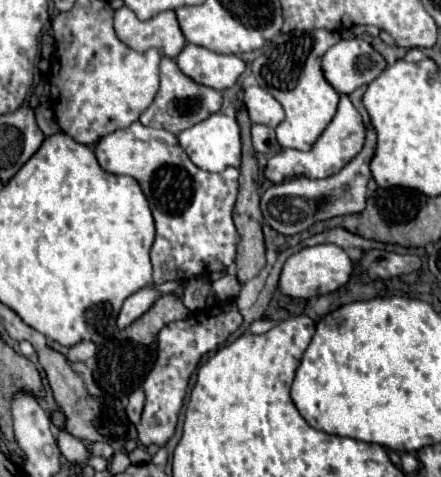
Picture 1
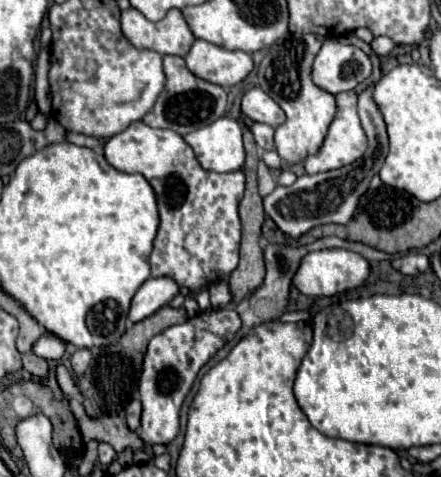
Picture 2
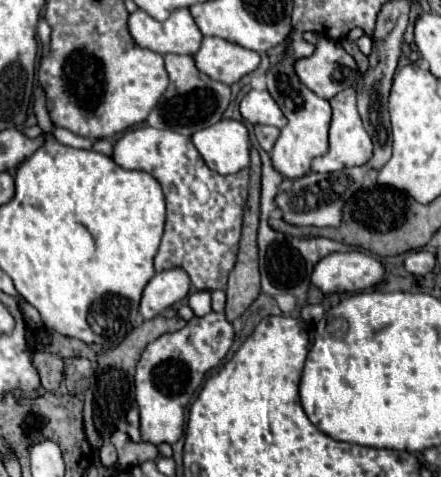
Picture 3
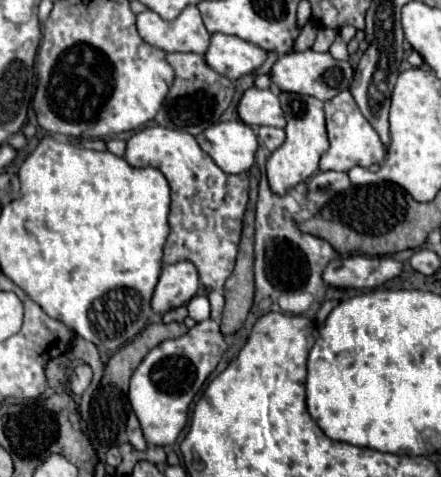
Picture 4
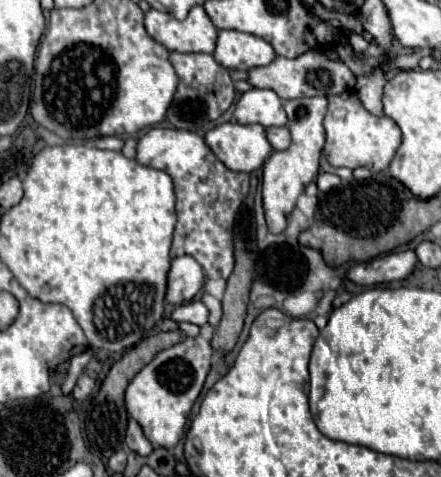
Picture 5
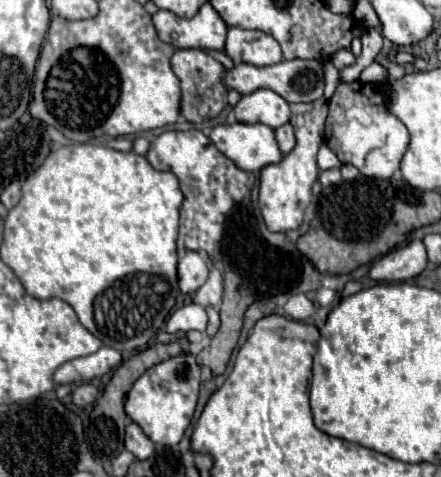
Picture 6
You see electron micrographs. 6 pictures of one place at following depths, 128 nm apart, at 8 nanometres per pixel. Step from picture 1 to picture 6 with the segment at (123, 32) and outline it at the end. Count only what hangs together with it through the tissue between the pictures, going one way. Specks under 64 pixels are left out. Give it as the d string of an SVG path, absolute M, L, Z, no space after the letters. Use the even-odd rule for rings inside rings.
M206 2L194 18L180 18L174 12L158 10L152 16L160 40L176 48L212 48L222 50L228 26L220 14Z

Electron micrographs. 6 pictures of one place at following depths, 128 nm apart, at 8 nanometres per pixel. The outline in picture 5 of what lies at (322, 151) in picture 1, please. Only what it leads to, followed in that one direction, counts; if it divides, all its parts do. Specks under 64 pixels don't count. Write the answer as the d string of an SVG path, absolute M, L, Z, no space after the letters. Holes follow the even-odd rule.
M342 92L328 98L328 114L324 118L326 128L326 146L324 154L328 156L328 162L332 166L346 166L346 168L358 168L364 166L368 170L386 170L392 162L392 156L396 154L396 148L400 148L400 128L398 124L388 116L374 116L370 114L362 104L356 92Z

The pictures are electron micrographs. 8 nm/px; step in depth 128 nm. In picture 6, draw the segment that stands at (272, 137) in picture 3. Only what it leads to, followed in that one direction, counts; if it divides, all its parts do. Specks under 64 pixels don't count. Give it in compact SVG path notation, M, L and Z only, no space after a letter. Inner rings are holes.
M284 124L280 128L276 128L276 140L280 144L282 154L288 154L294 146L296 146L296 136L294 136L294 128L290 124Z

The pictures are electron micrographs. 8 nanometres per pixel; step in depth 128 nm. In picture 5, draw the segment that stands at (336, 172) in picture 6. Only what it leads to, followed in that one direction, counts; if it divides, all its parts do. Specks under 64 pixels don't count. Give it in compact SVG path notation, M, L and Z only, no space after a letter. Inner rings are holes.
M320 172L320 174L318 174L318 180L316 180L320 192L332 190L332 188L340 186L340 182L342 182L342 180L340 180L336 174L330 174L330 172Z

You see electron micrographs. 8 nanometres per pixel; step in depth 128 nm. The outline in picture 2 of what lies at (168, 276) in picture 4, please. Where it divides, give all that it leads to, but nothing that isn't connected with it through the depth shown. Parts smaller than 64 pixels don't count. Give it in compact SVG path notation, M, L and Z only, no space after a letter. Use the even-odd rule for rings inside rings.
M168 276L148 278L140 286L136 296L132 298L128 320L140 322L140 320L152 316L156 310L166 306L178 294L178 290L180 290L180 286L174 280L168 280Z

